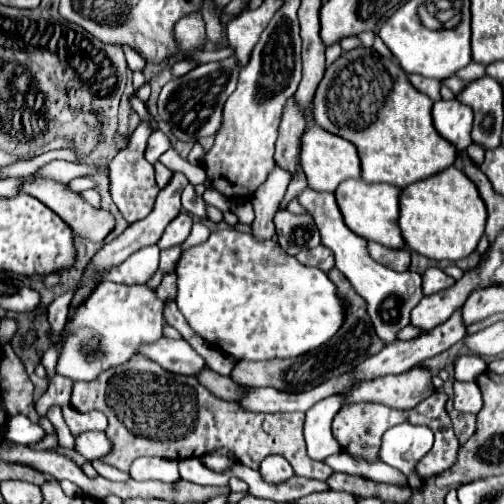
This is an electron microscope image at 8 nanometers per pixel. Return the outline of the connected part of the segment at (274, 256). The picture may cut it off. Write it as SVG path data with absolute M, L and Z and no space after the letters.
M223 228L223 230L217 230L217 232L211 232L211 236L203 242L203 244L197 244L197 246L191 246L187 248L183 254L181 254L181 260L177 262L177 268L175 268L175 274L177 274L177 308L179 312L185 316L187 324L193 328L195 334L199 334L203 340L207 340L209 344L221 348L223 352L227 352L229 356L233 356L235 360L271 360L271 358L295 358L295 356L301 356L305 352L311 352L315 348L319 348L321 344L329 342L337 332L339 328L343 326L345 322L345 316L347 316L347 310L349 310L349 304L343 296L337 294L337 286L333 284L333 280L319 268L313 268L313 266L303 266L295 256L287 254L285 250L281 250L281 246L273 240L257 240L253 234L243 234L243 232L237 232L233 228Z

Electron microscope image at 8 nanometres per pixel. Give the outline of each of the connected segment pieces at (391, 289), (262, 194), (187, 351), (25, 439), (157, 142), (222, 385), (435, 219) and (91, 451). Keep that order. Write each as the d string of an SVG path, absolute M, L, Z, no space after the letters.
M305 188L297 196L297 200L315 218L315 224L321 232L321 244L327 246L329 250L333 250L333 254L335 254L335 266L347 276L347 280L353 284L355 292L367 300L367 308L369 308L373 326L375 326L377 334L381 336L381 340L385 340L385 344L387 344L389 340L395 338L397 330L401 330L403 326L409 324L409 312L425 296L423 286L421 286L421 276L411 270L395 272L395 270L379 264L377 260L373 260L367 250L367 240L363 240L355 232L351 232L347 228L347 224L343 222L335 194L323 194L323 192Z
M275 164L275 168L269 172L267 180L251 196L251 204L255 208L253 234L257 238L273 236L273 232L275 232L273 216L281 208L289 182L291 182L291 174L285 168L281 168L279 164Z
M159 338L157 342L141 344L137 352L151 358L161 368L165 368L165 370L169 370L173 374L193 376L205 366L205 360L183 338L181 340Z
M9 416L7 420L7 430L5 430L5 438L13 440L17 444L29 444L29 442L37 442L43 436L43 428L35 422L31 422L27 416Z
M155 130L147 142L147 150L145 150L145 158L155 164L159 160L159 156L171 148L171 142L169 142L169 136L163 132L163 130Z
M205 366L205 370L195 376L211 394L225 398L225 400L237 400L241 394L241 386L237 386L229 376L221 376L217 372L213 372L211 368Z
M455 166L421 182L413 182L401 192L401 234L411 250L431 260L457 262L469 256L485 234L485 224L487 206L477 186Z
M85 432L77 436L75 442L77 442L77 452L89 462L99 460L113 450L113 442L107 438L105 432Z

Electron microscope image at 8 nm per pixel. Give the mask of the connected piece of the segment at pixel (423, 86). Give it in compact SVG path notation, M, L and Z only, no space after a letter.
M409 74L409 82L423 94L427 94L431 100L439 100L439 86L441 82L439 80L431 80L431 78L423 78L423 76L417 76L417 74Z

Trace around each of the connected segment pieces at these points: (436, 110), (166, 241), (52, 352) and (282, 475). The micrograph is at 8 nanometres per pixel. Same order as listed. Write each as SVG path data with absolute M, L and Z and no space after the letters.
M439 100L433 104L433 124L437 132L459 150L471 144L473 110L459 100Z
M183 210L179 216L175 216L173 222L169 222L169 226L165 228L161 240L159 240L159 248L169 248L169 246L175 246L175 244L181 244L185 242L185 238L189 236L191 232L191 224L193 224L193 218Z
M49 346L45 352L43 352L43 356L41 356L41 364L45 366L45 370L47 370L47 380L53 380L53 376L57 374L55 372L55 368L57 368L57 356L59 354L59 346Z
M267 456L259 466L259 474L267 484L279 486L293 476L293 468L281 456Z

